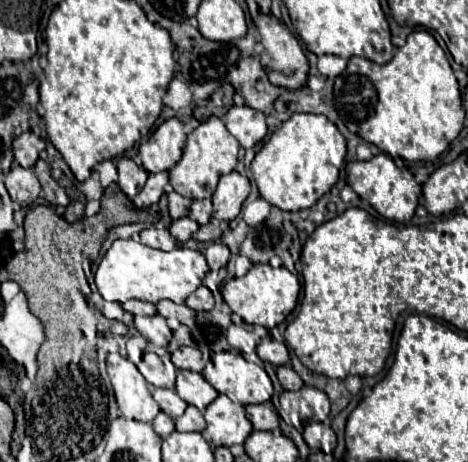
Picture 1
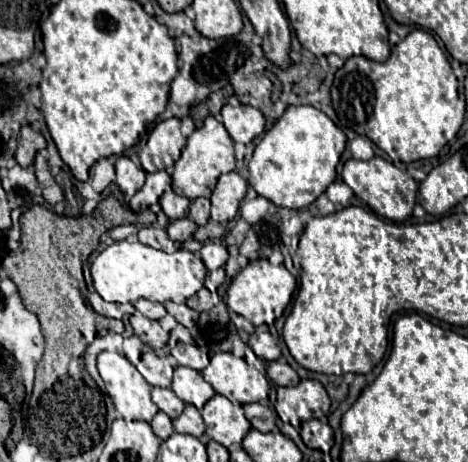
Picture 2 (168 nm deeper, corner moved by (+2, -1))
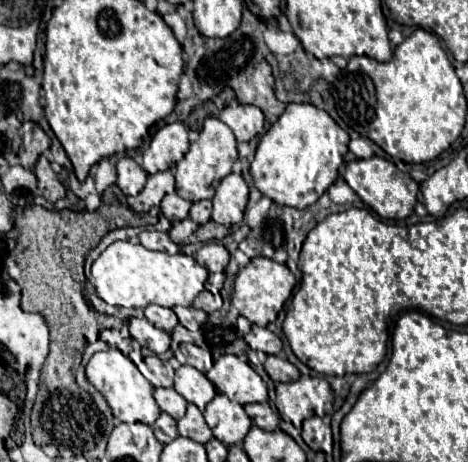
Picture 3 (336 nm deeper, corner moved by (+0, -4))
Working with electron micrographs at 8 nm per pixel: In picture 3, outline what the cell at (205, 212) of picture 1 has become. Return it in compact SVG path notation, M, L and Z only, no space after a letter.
M210 200L194 202L192 208L190 208L190 218L192 218L196 224L206 224L206 222L210 220L210 214L212 214L212 202L210 202Z

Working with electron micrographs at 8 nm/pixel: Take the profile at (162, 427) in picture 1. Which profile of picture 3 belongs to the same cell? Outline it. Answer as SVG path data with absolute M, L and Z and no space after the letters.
M162 412L162 416L152 424L152 430L154 430L154 436L160 440L160 442L172 442L176 436L178 436L178 430L176 430L176 420L166 416L166 412Z

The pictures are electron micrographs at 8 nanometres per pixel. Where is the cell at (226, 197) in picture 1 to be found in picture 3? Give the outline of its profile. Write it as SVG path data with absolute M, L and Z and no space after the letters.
M228 174L212 199L212 220L222 226L242 224L244 208L248 204L248 186L240 174Z

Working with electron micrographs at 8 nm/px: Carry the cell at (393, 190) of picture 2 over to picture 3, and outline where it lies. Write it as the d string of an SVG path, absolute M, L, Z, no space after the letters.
M372 156L368 160L352 160L346 164L344 179L348 182L348 186L362 198L362 202L370 206L384 220L404 220L414 210L418 198L418 184L406 172L400 172L386 158Z

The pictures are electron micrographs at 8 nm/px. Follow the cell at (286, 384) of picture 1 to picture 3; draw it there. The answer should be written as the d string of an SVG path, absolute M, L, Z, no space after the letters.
M268 355L263 366L274 382L296 382L300 378L298 368L279 355Z

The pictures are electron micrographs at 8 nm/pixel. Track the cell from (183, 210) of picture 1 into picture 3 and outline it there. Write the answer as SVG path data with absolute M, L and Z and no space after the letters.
M166 194L166 196L162 198L162 204L160 204L162 214L164 214L168 220L172 220L172 222L174 222L174 220L184 220L184 218L188 218L190 206L192 206L192 202L180 198L178 194Z

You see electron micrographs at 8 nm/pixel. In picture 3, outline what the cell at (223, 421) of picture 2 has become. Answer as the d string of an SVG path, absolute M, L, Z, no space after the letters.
M216 394L212 398L212 402L204 410L204 420L210 426L214 438L224 442L226 446L240 444L252 426L244 408L224 394Z

